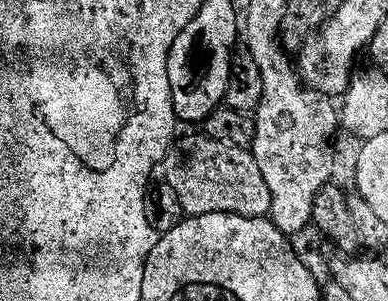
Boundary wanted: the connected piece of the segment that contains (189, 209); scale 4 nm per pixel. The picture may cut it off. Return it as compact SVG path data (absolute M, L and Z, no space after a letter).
M199 133L175 138L170 144L170 152L160 164L166 170L164 181L176 191L180 205L187 216L204 213L236 213L244 217L266 217L270 214L270 194L264 176L260 174L260 165L256 165L256 157L245 147L237 147L234 143L226 143L222 139Z

